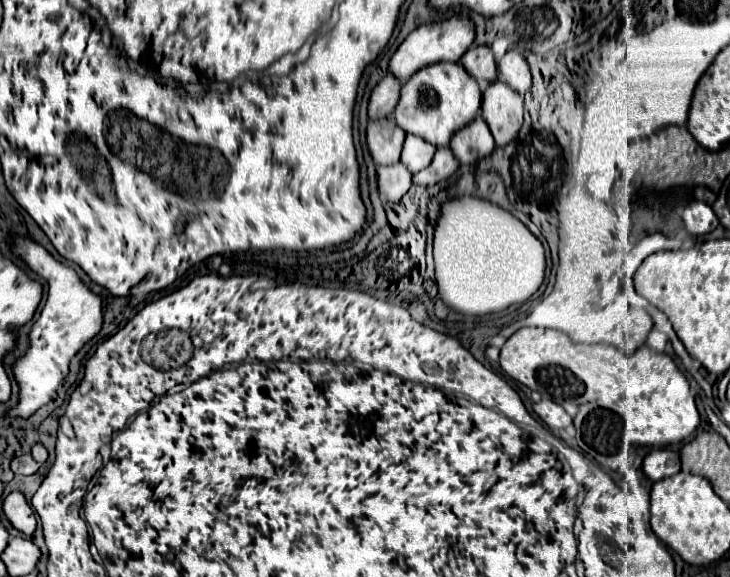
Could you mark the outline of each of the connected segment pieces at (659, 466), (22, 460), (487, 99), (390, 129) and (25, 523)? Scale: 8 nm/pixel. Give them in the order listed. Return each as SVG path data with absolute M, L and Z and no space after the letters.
M653 450L643 460L643 472L653 480L663 480L681 470L679 454L673 450Z
M23 454L23 456L17 456L11 460L11 470L15 474L29 476L29 474L35 474L39 470L39 464L31 458L31 454Z
M495 80L483 92L481 114L495 138L495 146L507 146L519 136L523 124L523 98L503 80Z
M383 118L379 122L369 122L367 126L367 148L377 166L391 166L399 162L403 148L403 130L395 126L393 118Z
M11 492L9 496L5 496L3 514L11 522L11 526L17 528L27 538L35 532L37 522L35 522L33 510L31 510L31 506L27 504L27 500L25 500L25 496L21 492Z

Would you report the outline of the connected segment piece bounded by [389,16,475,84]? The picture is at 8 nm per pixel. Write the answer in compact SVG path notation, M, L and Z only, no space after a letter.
M449 18L445 22L433 22L433 24L423 24L421 28L413 30L395 50L395 54L389 58L389 72L403 84L407 82L407 78L411 78L411 74L415 74L415 70L421 70L423 66L431 64L431 62L441 62L441 60L451 60L451 62L459 62L459 58L463 56L463 52L473 44L475 38L475 28L473 24L463 18Z

